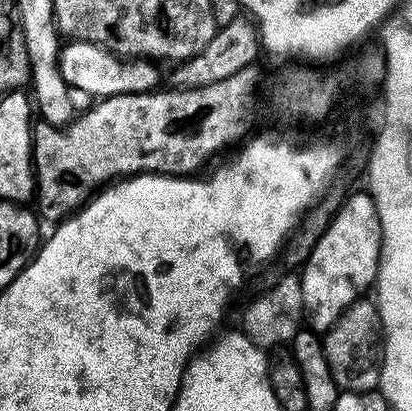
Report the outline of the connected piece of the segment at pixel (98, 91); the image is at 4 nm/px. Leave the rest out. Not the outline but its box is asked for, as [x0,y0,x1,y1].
[58,41,160,99]

